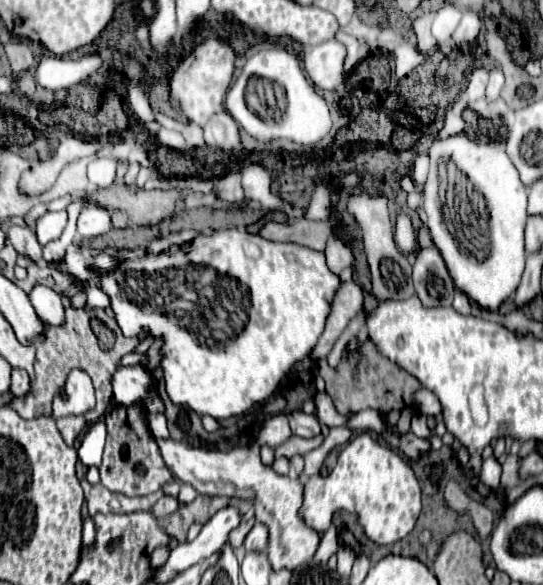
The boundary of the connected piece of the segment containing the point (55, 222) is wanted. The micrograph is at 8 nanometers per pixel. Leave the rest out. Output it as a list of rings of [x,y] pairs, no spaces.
[[[47,212],[37,220],[37,240],[41,246],[53,242],[61,236],[63,224],[67,224],[67,212]]]

